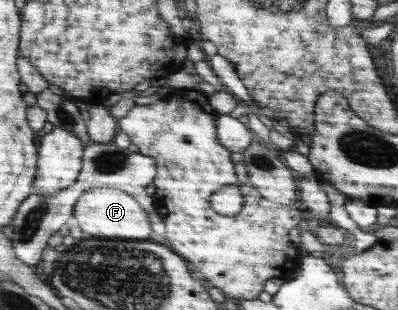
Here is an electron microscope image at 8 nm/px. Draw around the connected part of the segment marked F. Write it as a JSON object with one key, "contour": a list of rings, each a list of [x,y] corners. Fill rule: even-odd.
{"contour":[[[90,188],[85,190],[74,205],[72,216],[80,230],[86,234],[82,240],[89,240],[93,236],[122,236],[122,238],[136,238],[144,240],[150,236],[150,220],[142,206],[126,193],[118,188]]]}

